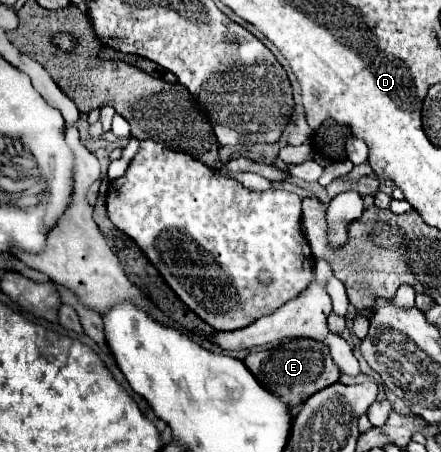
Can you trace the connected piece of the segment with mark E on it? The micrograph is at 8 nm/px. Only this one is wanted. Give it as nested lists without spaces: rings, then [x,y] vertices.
[[[294,338],[270,350],[250,352],[244,364],[266,390],[274,392],[276,396],[282,396],[286,402],[290,402],[292,408],[296,408],[300,402],[310,398],[312,394],[320,392],[322,388],[338,382],[340,378],[340,370],[330,358],[330,348],[324,342],[308,340],[308,338]]]

